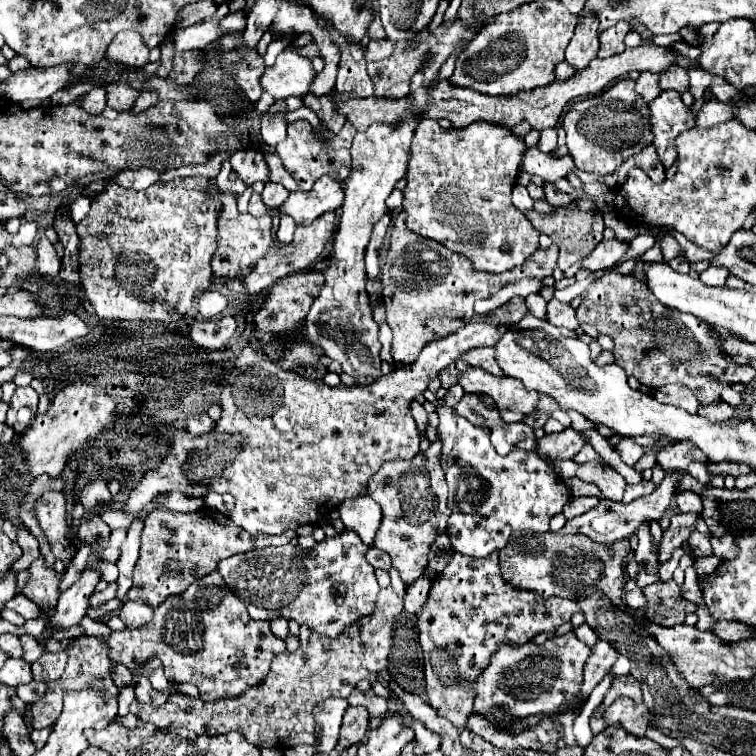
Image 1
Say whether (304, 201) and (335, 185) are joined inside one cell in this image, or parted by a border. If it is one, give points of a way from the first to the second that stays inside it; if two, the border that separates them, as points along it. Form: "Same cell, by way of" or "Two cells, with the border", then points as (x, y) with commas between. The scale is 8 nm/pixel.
Same cell, by way of (327, 201)

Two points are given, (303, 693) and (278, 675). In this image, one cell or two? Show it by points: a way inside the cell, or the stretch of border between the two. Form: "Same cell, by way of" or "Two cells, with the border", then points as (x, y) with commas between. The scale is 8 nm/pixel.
Same cell, by way of (292, 682)

